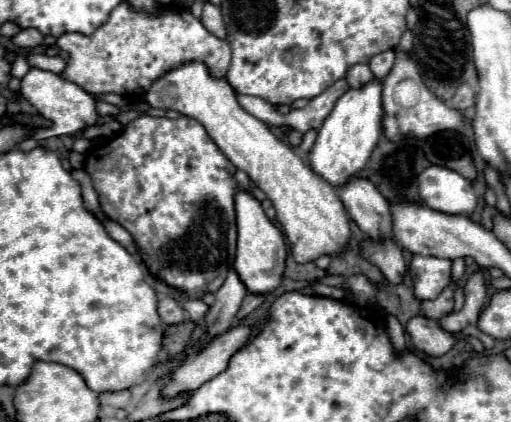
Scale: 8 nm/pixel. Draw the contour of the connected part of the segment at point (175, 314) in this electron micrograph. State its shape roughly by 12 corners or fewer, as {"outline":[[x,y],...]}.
{"outline":[[160,296],[158,314],[166,326],[186,320],[184,308],[170,296]]}

